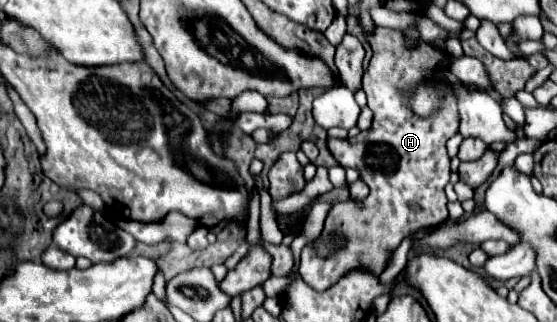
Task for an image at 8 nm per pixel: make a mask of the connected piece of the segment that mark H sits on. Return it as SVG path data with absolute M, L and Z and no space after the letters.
M378 27L376 33L368 39L374 49L374 55L368 69L364 71L362 83L364 83L364 93L368 97L368 107L374 113L372 127L348 139L328 137L328 149L332 157L338 161L338 165L352 167L360 173L360 179L368 183L370 193L362 201L346 201L330 209L324 225L328 225L330 229L340 229L340 233L348 237L346 245L336 252L336 257L328 257L328 261L320 261L320 257L316 257L314 253L308 253L308 249L301 252L300 275L316 291L325 291L328 287L332 287L334 281L338 283L340 275L350 273L356 267L360 269L366 267L366 271L380 275L387 266L389 255L400 245L400 241L406 235L410 235L412 231L420 227L440 225L448 219L444 187L450 179L450 157L446 153L446 141L458 133L460 115L456 109L456 101L454 97L448 95L438 113L434 113L430 119L420 119L404 105L404 97L402 97L402 89L410 89L414 83L436 81L436 67L442 69L446 65L446 55L440 49L430 47L428 43L420 43L416 49L410 49L404 45L402 33L394 29Z

